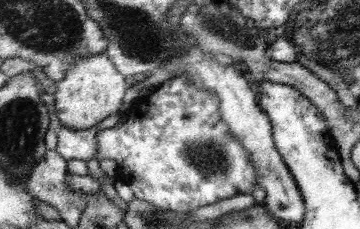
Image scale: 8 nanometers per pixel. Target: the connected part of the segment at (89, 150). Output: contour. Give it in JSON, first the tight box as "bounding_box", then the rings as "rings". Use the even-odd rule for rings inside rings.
{"bounding_box":[56,115,120,162],"rings":[[[111,115],[107,117],[106,119],[100,121],[100,123],[97,123],[94,125],[94,127],[90,127],[90,129],[87,130],[79,130],[79,129],[72,129],[69,127],[66,127],[62,125],[60,131],[57,134],[57,146],[56,151],[63,157],[66,158],[67,161],[70,159],[82,159],[85,162],[87,162],[89,159],[96,158],[96,134],[98,131],[110,127],[114,127],[116,124],[118,124],[118,121],[120,120],[120,115]]]}

